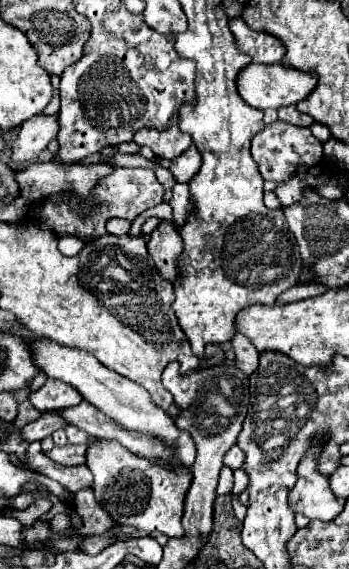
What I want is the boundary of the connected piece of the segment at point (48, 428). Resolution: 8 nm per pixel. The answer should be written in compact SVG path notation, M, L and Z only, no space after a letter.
M50 411L50 413L42 413L40 419L36 419L34 423L26 425L20 435L32 443L32 441L42 441L44 437L50 437L56 429L64 429L68 423L56 413L56 411Z

